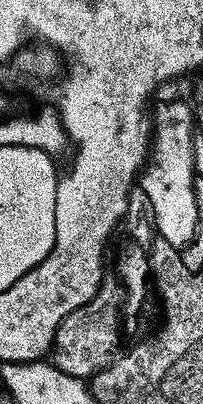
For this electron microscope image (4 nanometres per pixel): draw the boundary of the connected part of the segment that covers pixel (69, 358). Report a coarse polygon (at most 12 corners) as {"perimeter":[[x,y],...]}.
{"perimeter":[[118,282],[69,313],[53,365],[90,381],[120,358]]}

